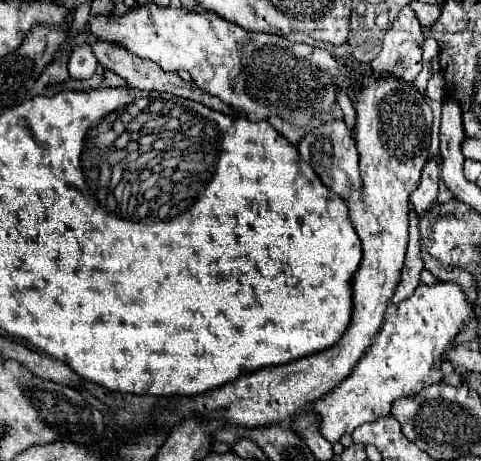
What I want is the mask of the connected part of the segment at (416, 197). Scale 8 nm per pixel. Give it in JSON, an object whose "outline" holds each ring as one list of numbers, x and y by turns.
{"outline":[[428,160,428,164,422,170,422,180,410,196,410,202,416,210,416,216,424,216,436,204,438,176,440,176,440,162,438,160]]}

